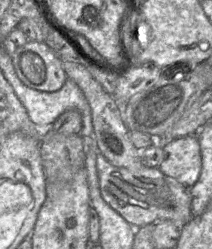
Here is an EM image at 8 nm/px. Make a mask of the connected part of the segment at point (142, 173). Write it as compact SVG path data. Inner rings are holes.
M101 153L97 155L96 168L102 198L134 228L164 220L182 228L193 218L190 188L167 177L158 168L147 167L142 162L129 168L115 167Z

